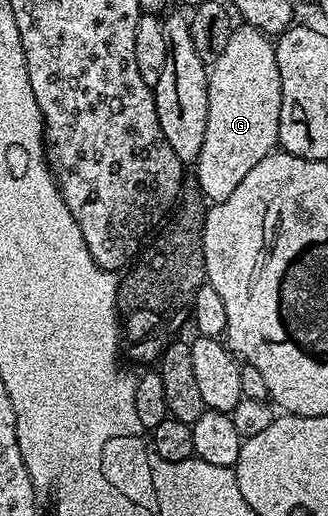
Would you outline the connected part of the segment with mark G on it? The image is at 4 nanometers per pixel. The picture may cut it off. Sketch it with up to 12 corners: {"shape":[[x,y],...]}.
{"shape":[[242,23],[209,68],[201,196],[278,145],[271,38]]}

